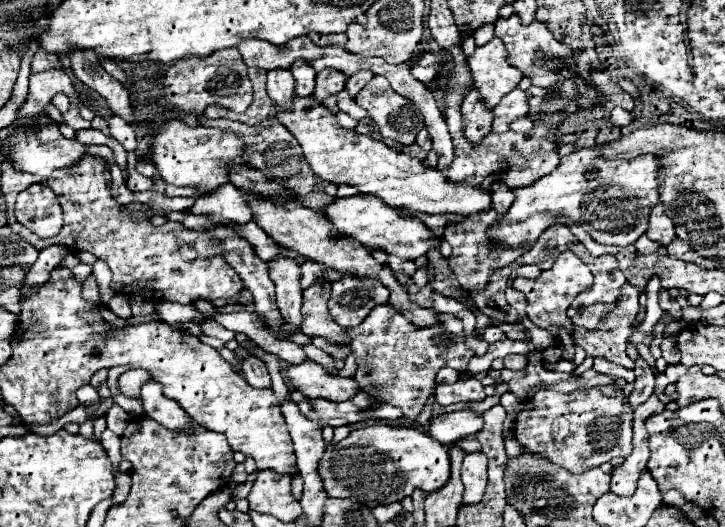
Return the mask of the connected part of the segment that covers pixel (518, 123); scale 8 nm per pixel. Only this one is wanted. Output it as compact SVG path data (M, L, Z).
M524 116L524 118L518 118L518 120L514 120L512 122L512 130L514 132L520 132L520 134L524 134L524 136L530 136L530 132L532 132L532 118L530 116Z

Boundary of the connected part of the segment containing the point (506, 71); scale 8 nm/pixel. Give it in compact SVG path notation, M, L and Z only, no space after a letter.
M492 38L488 44L478 46L466 64L472 70L474 86L480 90L480 98L494 108L500 98L518 86L522 74L508 64L506 48L500 38Z

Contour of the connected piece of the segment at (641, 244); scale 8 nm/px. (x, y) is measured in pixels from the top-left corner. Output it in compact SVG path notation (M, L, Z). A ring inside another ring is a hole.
M644 234L644 236L640 236L638 240L636 240L636 250L640 252L640 254L652 254L652 252L656 252L658 250L658 246L660 244L656 244L656 242L652 242L652 240L648 240L648 236Z

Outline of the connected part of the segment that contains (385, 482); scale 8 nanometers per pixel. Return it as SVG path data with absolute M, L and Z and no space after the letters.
M376 422L366 428L352 430L348 438L344 438L342 442L328 444L320 460L320 478L324 480L324 490L328 498L360 500L360 504L366 504L368 508L372 508L378 504L398 502L404 496L410 496L414 488L422 488L424 492L438 490L450 478L450 458L448 458L448 448L436 442L434 438L430 438L428 434L422 434L408 426L388 426L388 424Z

